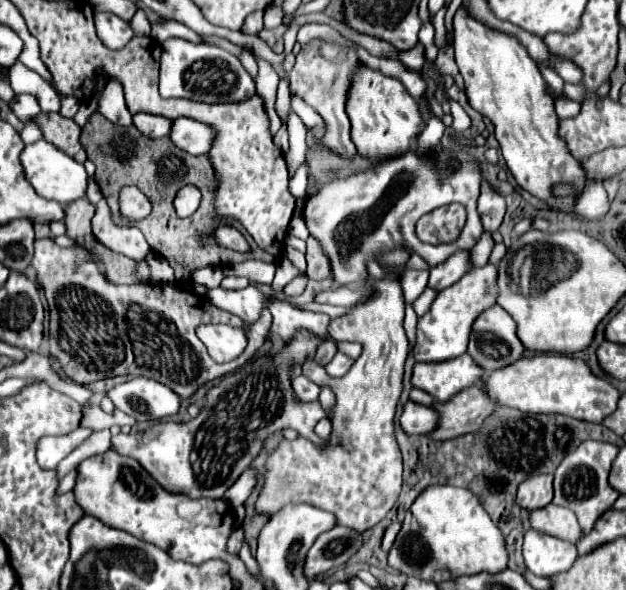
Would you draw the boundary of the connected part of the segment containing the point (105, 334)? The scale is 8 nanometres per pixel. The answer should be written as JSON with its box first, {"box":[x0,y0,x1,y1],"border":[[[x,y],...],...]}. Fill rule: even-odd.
{"box":[33,237,271,399],"border":[[[51,237],[35,239],[33,267],[37,271],[37,283],[43,285],[49,303],[47,351],[59,361],[63,373],[79,385],[115,375],[141,375],[157,379],[181,399],[189,399],[199,385],[241,367],[269,335],[271,315],[263,311],[259,321],[247,329],[245,351],[229,363],[215,363],[209,353],[205,353],[203,343],[195,341],[195,327],[201,323],[229,323],[237,327],[241,325],[239,317],[213,307],[207,297],[197,297],[175,283],[113,285],[101,277],[93,263],[81,263],[75,269],[67,263],[67,257],[73,259],[73,253],[57,247]],[[153,315],[161,315],[161,319],[153,319]]]}

